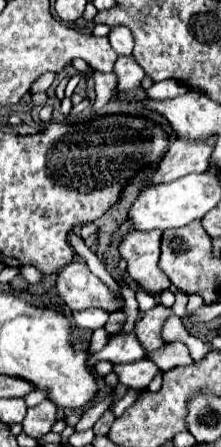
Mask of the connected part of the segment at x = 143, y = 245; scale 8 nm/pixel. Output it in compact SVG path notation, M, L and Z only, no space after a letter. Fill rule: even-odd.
M129 232L119 242L119 254L127 262L129 276L147 292L163 292L169 288L165 272L157 266L161 232Z

